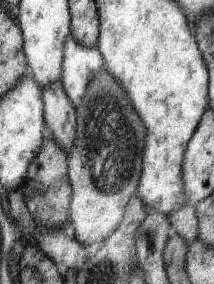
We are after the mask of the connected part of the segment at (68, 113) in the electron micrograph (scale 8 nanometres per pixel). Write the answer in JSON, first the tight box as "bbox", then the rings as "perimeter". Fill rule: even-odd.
{"bbox":[42,81,76,152],"perimeter":[[[61,81],[44,87],[42,101],[46,137],[52,137],[65,152],[70,151],[76,141],[76,113]]]}

